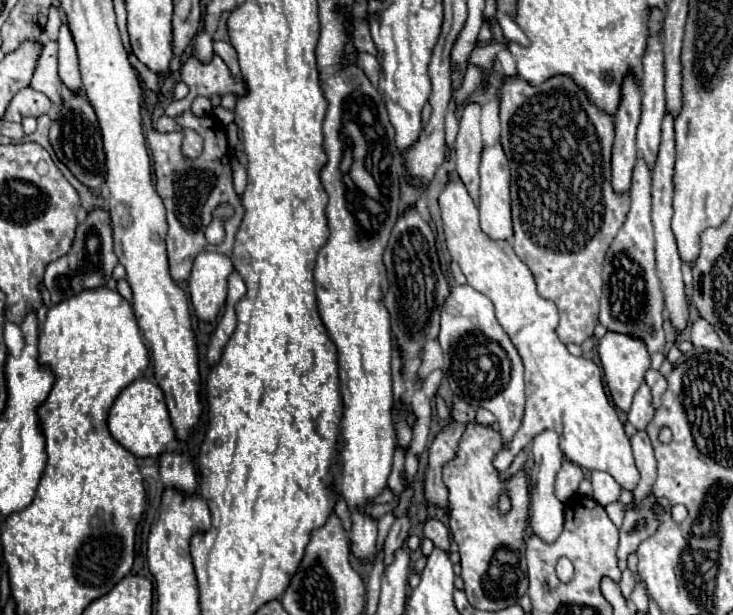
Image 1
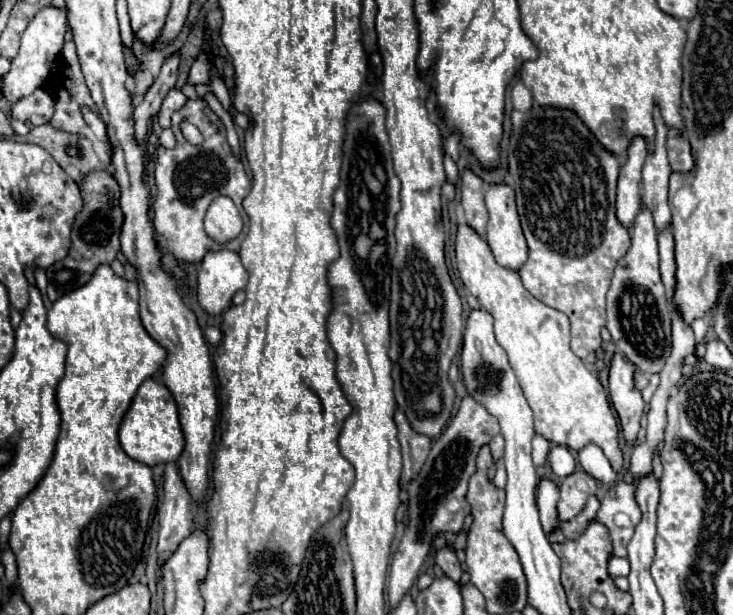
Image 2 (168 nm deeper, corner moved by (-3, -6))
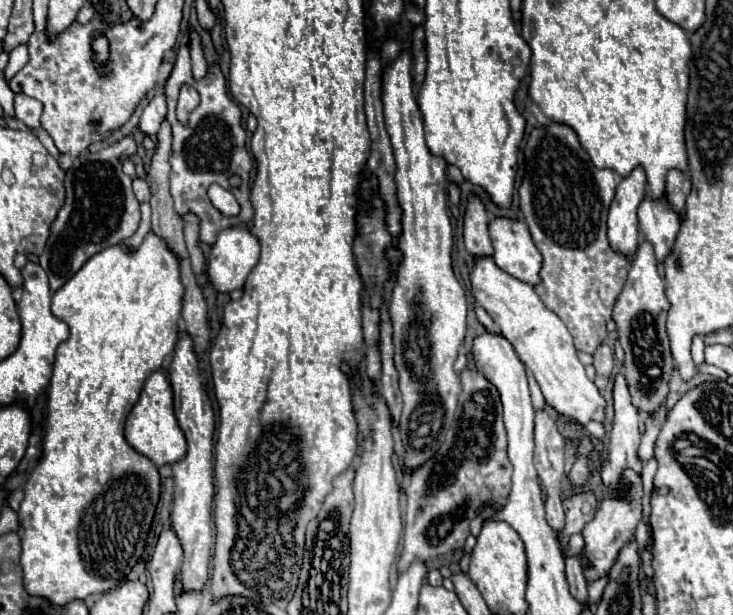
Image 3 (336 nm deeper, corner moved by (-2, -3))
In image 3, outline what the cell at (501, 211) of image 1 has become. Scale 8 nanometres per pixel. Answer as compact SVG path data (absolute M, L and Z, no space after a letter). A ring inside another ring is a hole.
M497 216L489 224L489 234L495 250L495 264L521 282L537 284L541 254L531 240L527 224L517 218Z

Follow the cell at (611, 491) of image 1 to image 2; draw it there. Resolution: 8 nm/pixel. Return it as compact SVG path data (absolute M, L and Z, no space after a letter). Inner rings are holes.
M588 443L584 449L578 451L578 461L582 465L582 469L592 475L594 479L612 485L616 481L616 471L612 469L610 461L606 459L606 455L600 451L600 447L596 447L594 443Z

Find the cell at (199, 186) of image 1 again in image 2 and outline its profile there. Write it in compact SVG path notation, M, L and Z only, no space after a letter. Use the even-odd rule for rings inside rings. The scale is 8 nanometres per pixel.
M188 99L186 105L172 115L172 131L176 135L178 145L174 149L158 147L158 151L156 151L156 155L158 155L156 171L154 171L156 187L158 187L158 195L154 197L156 233L166 239L166 247L168 247L166 251L172 251L172 255L178 261L184 261L184 263L202 261L202 257L212 249L212 243L216 243L204 231L206 207L212 203L214 197L228 195L236 203L238 211L244 217L244 229L236 239L232 239L230 243L224 243L222 247L238 251L242 239L248 233L248 217L242 209L242 199L250 193L252 183L244 171L240 157L232 153L232 149L226 141L226 129L222 125L220 117L208 107L208 103L204 99L196 99L196 101ZM182 119L190 119L200 129L200 133L204 137L204 141L200 145L192 145L182 137L182 133L180 133Z

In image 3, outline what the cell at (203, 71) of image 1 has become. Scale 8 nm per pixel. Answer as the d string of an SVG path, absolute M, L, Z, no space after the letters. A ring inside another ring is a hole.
M157 94L141 114L141 120L139 120L141 132L155 136L159 132L163 120L165 120L165 114L167 114L167 96Z

